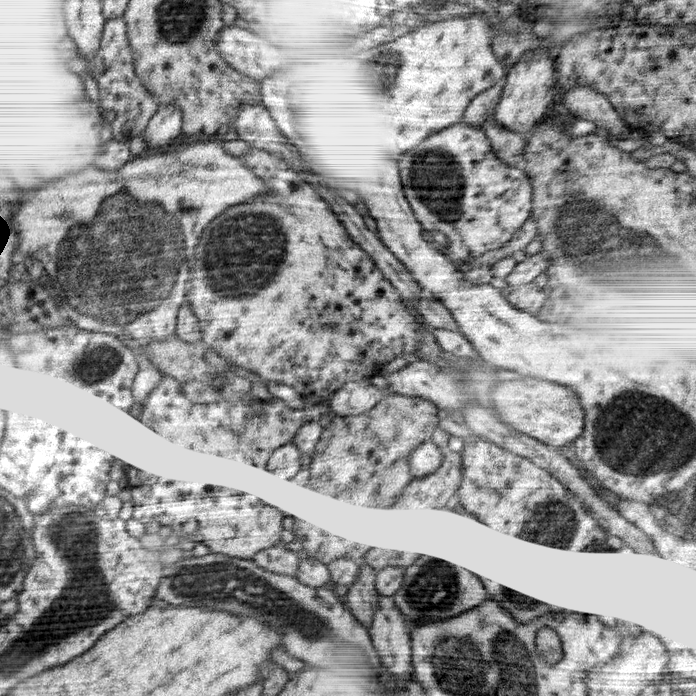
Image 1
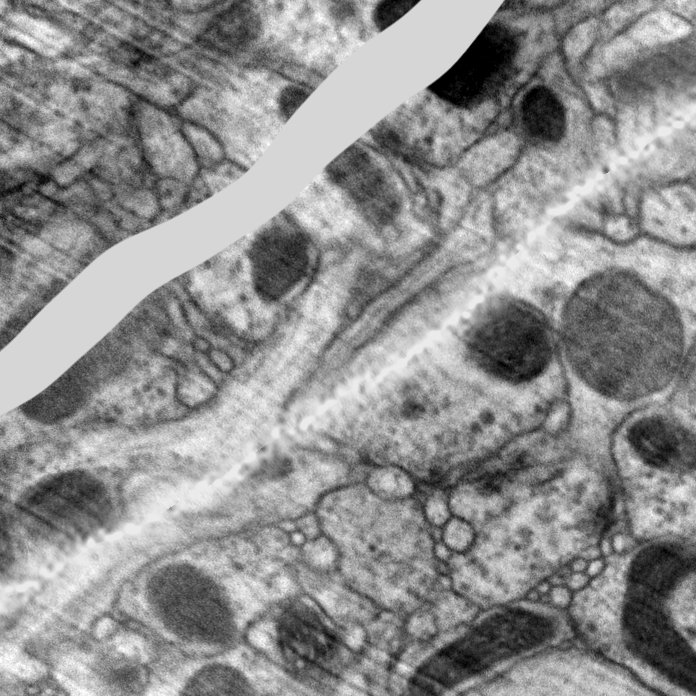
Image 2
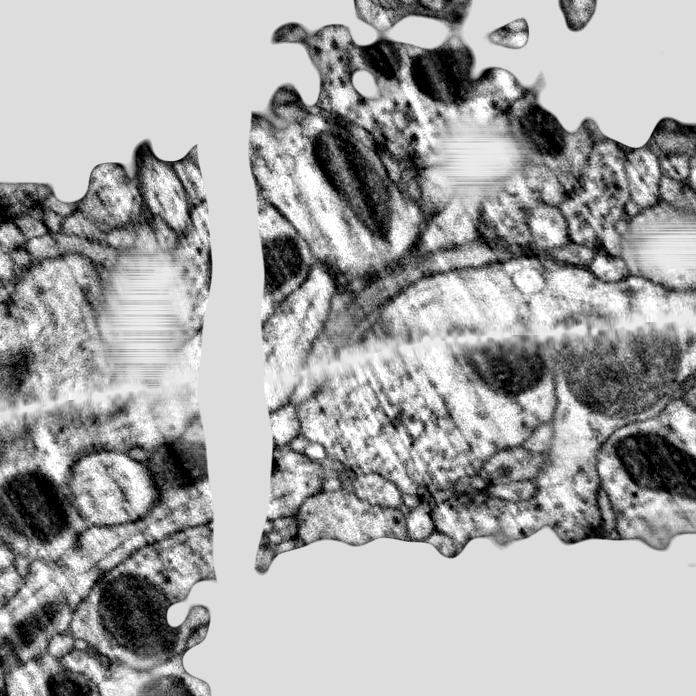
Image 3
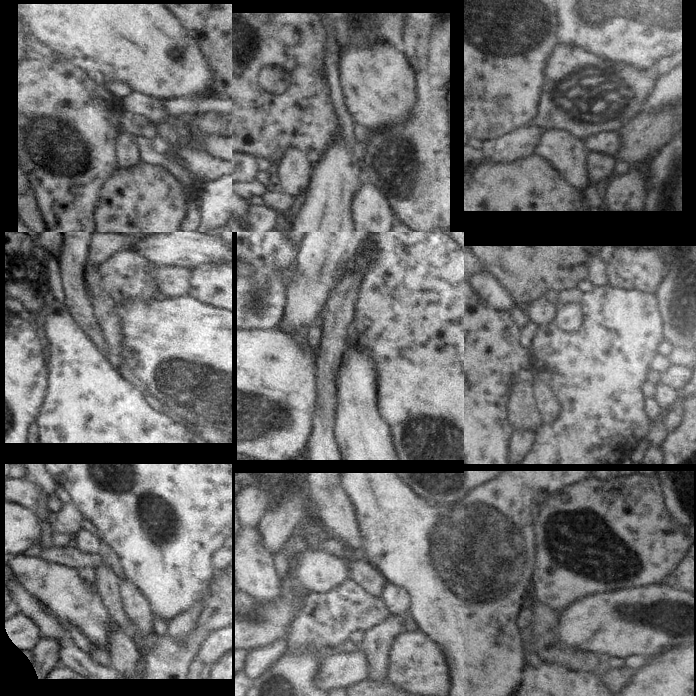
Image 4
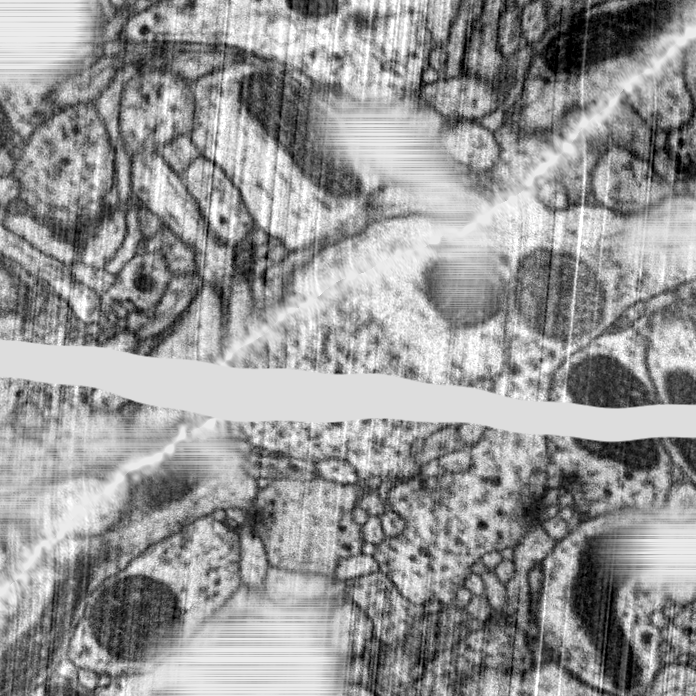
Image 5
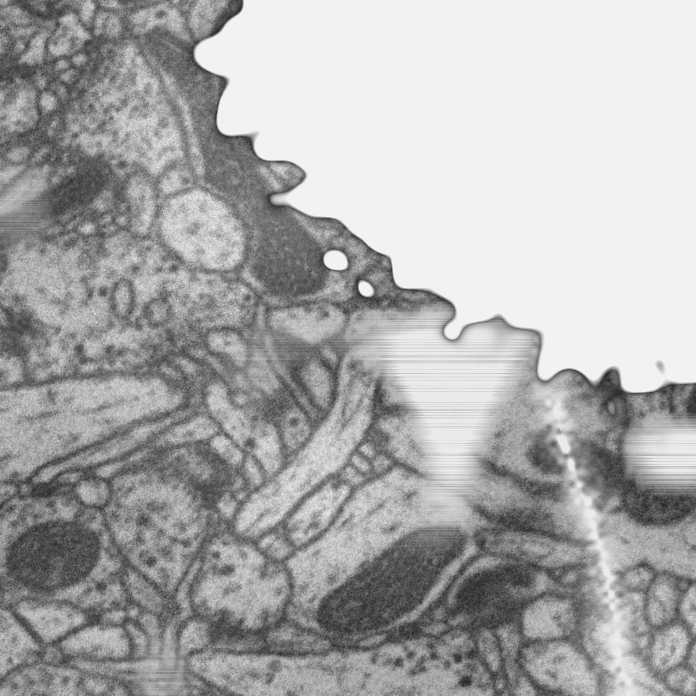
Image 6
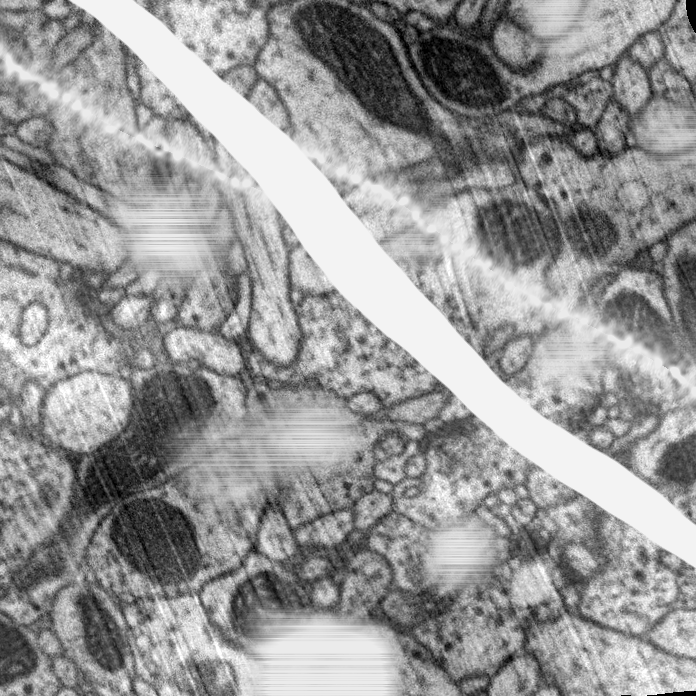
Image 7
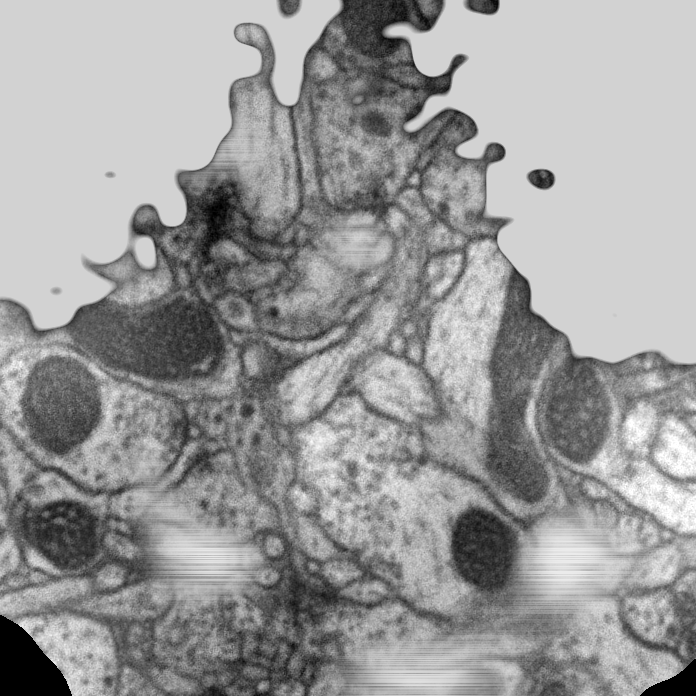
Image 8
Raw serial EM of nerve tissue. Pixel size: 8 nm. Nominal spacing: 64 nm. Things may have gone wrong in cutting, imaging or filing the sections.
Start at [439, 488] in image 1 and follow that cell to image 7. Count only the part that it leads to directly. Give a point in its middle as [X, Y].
[330, 531]

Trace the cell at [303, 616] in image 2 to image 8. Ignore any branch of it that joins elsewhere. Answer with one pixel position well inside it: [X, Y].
[60, 529]

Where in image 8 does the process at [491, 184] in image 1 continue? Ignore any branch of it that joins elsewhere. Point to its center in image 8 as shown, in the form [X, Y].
[442, 271]

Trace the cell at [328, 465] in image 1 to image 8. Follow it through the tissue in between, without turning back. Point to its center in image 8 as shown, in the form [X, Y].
[212, 503]

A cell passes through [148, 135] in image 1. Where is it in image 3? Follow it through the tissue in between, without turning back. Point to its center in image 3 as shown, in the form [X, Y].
[551, 232]

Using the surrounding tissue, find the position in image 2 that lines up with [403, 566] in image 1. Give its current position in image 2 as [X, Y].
[334, 614]

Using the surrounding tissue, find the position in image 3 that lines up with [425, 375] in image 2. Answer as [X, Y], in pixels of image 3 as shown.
[415, 388]

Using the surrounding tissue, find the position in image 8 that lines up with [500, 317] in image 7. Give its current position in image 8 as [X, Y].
[398, 559]

